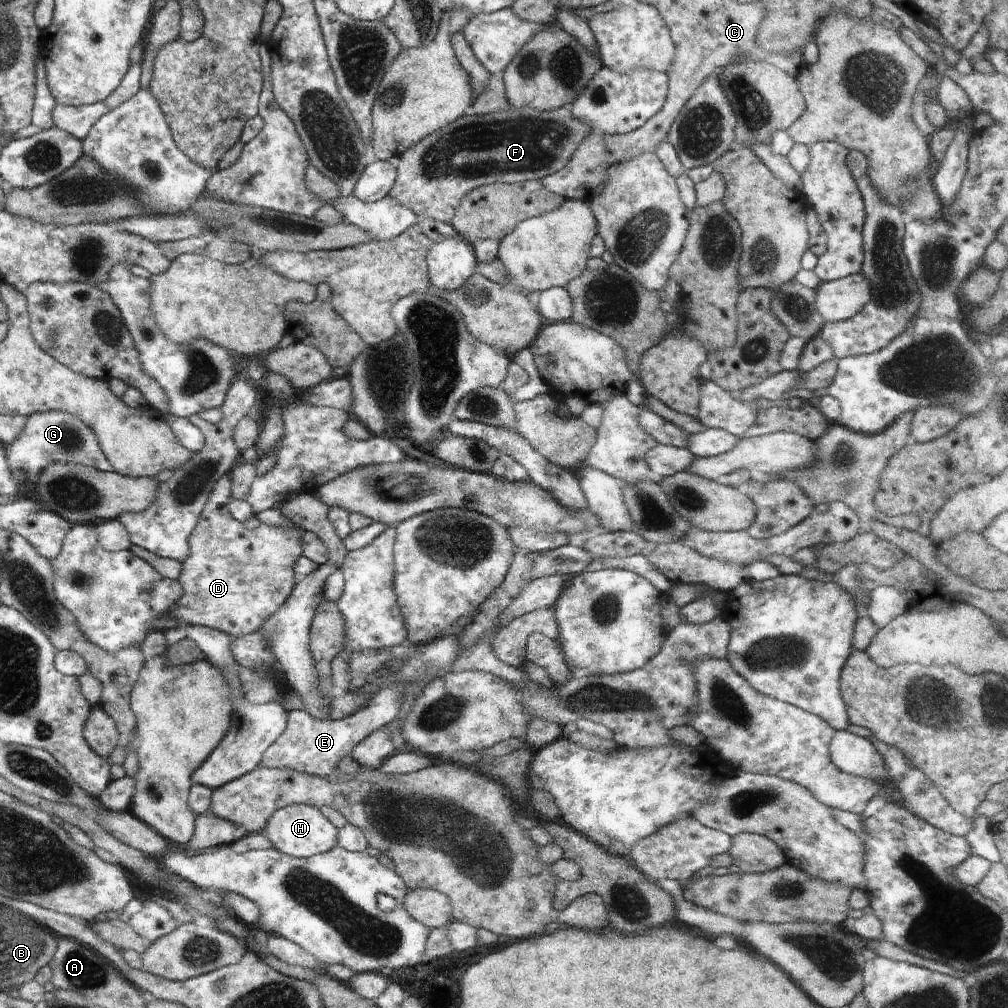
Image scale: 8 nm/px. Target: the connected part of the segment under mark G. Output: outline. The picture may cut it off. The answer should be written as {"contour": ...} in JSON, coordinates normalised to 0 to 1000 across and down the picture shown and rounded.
{"contour":[[[63,407],[38,409],[27,414],[24,425],[5,445],[7,461],[22,492],[29,491],[39,482],[41,467],[54,459],[71,459],[99,467],[111,467],[109,457],[103,452],[93,428],[78,413]]]}

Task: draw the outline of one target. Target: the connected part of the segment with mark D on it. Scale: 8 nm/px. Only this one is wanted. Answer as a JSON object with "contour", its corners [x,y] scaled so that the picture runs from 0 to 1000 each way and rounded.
{"contour":[[[222,471],[213,478],[198,509],[195,521],[188,530],[188,551],[181,558],[181,566],[178,578],[182,590],[177,601],[170,603],[170,610],[163,610],[156,618],[150,621],[151,627],[163,627],[164,622],[179,621],[181,619],[204,620],[223,627],[229,632],[243,632],[253,630],[259,621],[282,599],[291,586],[297,572],[292,569],[290,561],[300,551],[298,542],[299,528],[295,524],[285,527],[278,523],[269,523],[258,520],[250,526],[244,525],[239,518],[230,514],[226,500],[229,492],[229,476]]]}

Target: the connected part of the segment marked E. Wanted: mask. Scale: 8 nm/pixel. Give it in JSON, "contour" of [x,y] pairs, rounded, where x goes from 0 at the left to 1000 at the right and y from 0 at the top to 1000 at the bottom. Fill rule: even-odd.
{"contour":[[[401,680],[377,684],[374,689],[371,689],[363,700],[351,705],[348,709],[341,710],[339,713],[314,713],[304,704],[290,704],[285,707],[285,717],[282,726],[262,745],[260,754],[256,761],[265,763],[288,763],[305,769],[315,769],[325,771],[335,762],[335,757],[341,750],[347,748],[349,743],[356,739],[368,726],[383,721],[395,710],[398,696],[401,688],[398,683]]]}

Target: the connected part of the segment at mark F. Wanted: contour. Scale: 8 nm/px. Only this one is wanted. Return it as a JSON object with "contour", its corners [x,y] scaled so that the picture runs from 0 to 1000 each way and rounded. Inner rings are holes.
{"contour":[[[524,106],[506,107],[485,114],[455,115],[450,121],[426,133],[423,137],[405,146],[392,160],[394,178],[386,193],[397,203],[405,205],[413,217],[424,214],[447,222],[459,194],[474,186],[492,182],[510,183],[520,180],[538,179],[549,171],[560,167],[567,157],[569,150],[581,136],[589,131],[578,119],[568,116],[563,106],[536,111]]]}

